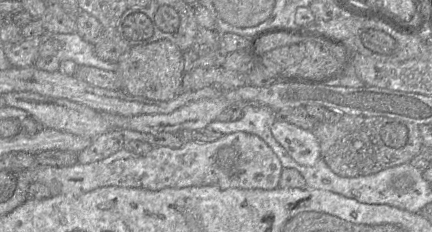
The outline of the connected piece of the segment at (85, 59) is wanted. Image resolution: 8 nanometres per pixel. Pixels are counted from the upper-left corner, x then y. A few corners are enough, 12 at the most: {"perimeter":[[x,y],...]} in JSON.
{"perimeter":[[77,32],[47,33],[61,43],[60,62],[116,71],[117,62],[100,59],[93,44]]}

